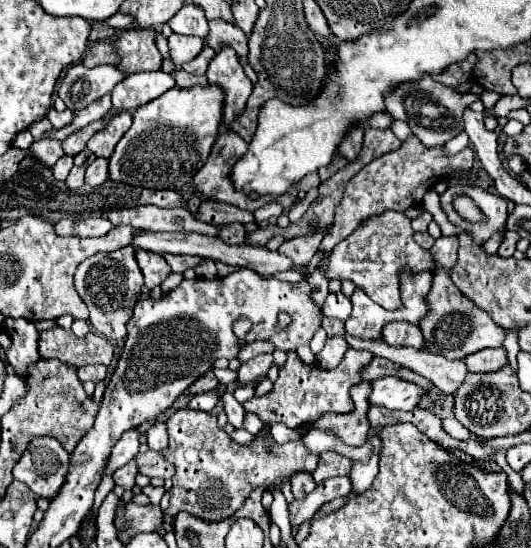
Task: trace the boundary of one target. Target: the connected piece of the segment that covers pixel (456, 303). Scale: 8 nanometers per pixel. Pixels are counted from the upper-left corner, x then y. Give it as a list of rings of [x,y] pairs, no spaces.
[[[441,235],[435,241],[431,255],[433,255],[435,263],[441,265],[441,269],[435,271],[431,291],[427,293],[429,313],[425,317],[421,317],[421,321],[419,321],[425,349],[429,353],[439,353],[447,359],[465,359],[467,355],[477,353],[485,347],[501,347],[503,337],[505,337],[505,331],[501,327],[497,327],[493,323],[493,319],[489,319],[489,315],[485,315],[485,311],[481,311],[477,305],[469,303],[469,299],[465,299],[465,295],[461,295],[461,291],[457,291],[453,287],[453,283],[449,279],[449,269],[457,261],[457,247],[459,247],[457,235],[451,235],[451,237]]]

